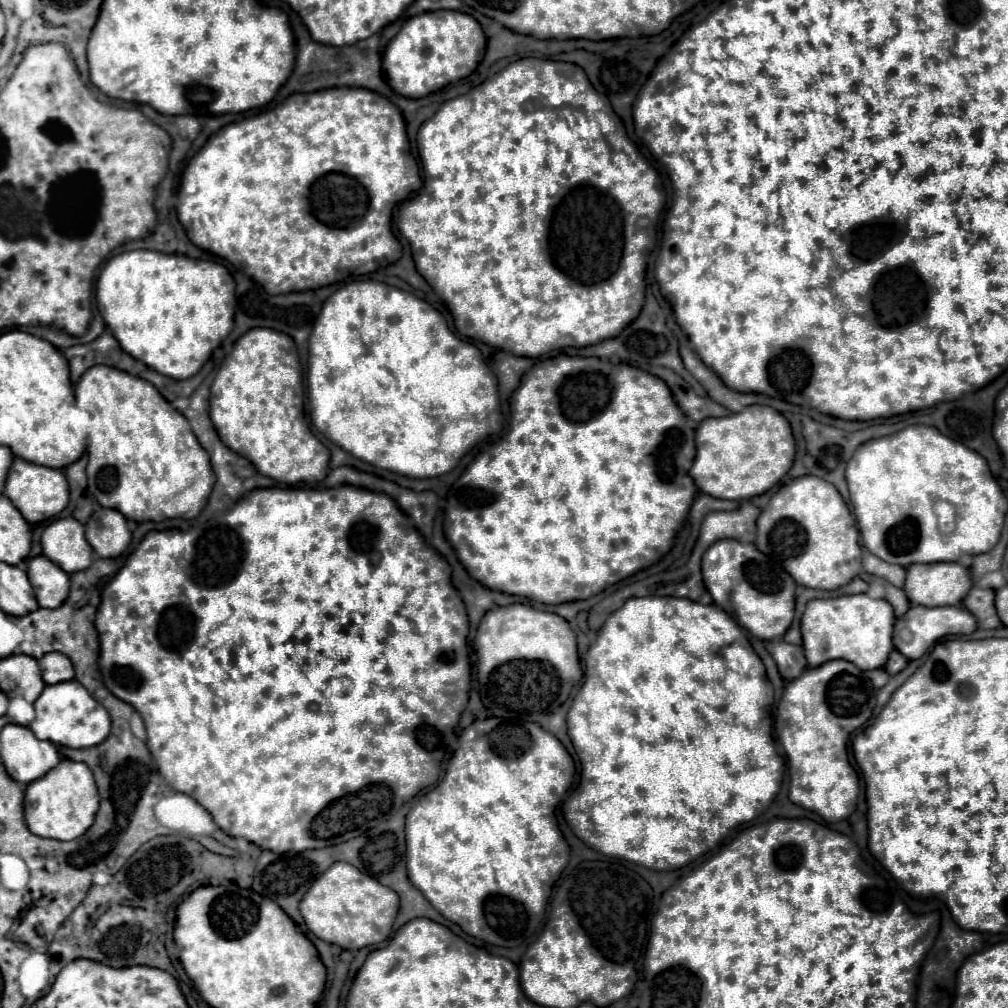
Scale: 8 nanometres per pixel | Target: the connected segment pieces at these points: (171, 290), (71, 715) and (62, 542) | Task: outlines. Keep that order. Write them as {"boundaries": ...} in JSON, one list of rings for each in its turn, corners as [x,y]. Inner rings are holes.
{"boundaries":[[[[145,249],[121,253],[105,263],[97,279],[95,297],[103,321],[123,351],[143,361],[153,371],[177,381],[199,373],[203,363],[211,357],[211,353],[221,345],[233,327],[235,283],[227,267],[215,261],[189,259],[185,255],[167,255]]],[[[75,679],[63,681],[59,685],[45,685],[35,705],[35,719],[29,725],[35,737],[51,741],[55,745],[65,745],[71,749],[85,749],[99,745],[111,729],[111,719],[107,709],[97,703],[89,691]]],[[[73,517],[55,519],[53,523],[49,523],[43,531],[41,545],[43,555],[51,559],[57,567],[61,567],[65,573],[83,571],[91,565],[93,549],[91,545],[87,545],[83,525]]]]}

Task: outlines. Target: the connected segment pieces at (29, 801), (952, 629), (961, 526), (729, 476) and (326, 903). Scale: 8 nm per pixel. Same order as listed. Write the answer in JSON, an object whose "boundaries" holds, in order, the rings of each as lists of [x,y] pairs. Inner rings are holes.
{"boundaries":[[[[63,759],[55,769],[29,783],[25,791],[25,821],[33,835],[71,841],[81,837],[95,819],[99,809],[99,793],[95,787],[93,773],[87,765]]],[[[911,607],[903,617],[895,621],[895,633],[893,633],[893,645],[899,653],[903,653],[909,661],[919,659],[925,655],[931,645],[935,645],[941,637],[947,635],[971,635],[975,631],[977,623],[971,613],[963,607]]],[[[909,425],[889,437],[873,439],[859,445],[851,461],[847,463],[845,479],[849,485],[851,505],[857,517],[863,545],[873,555],[877,555],[879,559],[887,563],[909,567],[913,563],[959,561],[961,555],[987,553],[999,541],[1001,527],[1007,513],[1007,499],[1003,497],[1001,487],[991,475],[987,461],[973,449],[967,449],[965,445],[951,441],[949,437],[939,433],[935,427]],[[935,497],[945,499],[957,507],[957,529],[951,535],[941,535],[937,531],[935,511],[933,511]]],[[[765,405],[745,407],[741,413],[727,417],[711,417],[701,421],[695,431],[697,455],[689,477],[693,477],[699,491],[717,499],[749,499],[769,491],[793,465],[795,441],[789,421]]],[[[337,861],[325,873],[316,877],[311,889],[299,901],[299,911],[307,929],[333,945],[343,949],[361,949],[385,941],[391,935],[391,925],[399,909],[399,897],[393,889],[361,873],[349,863]]]]}

